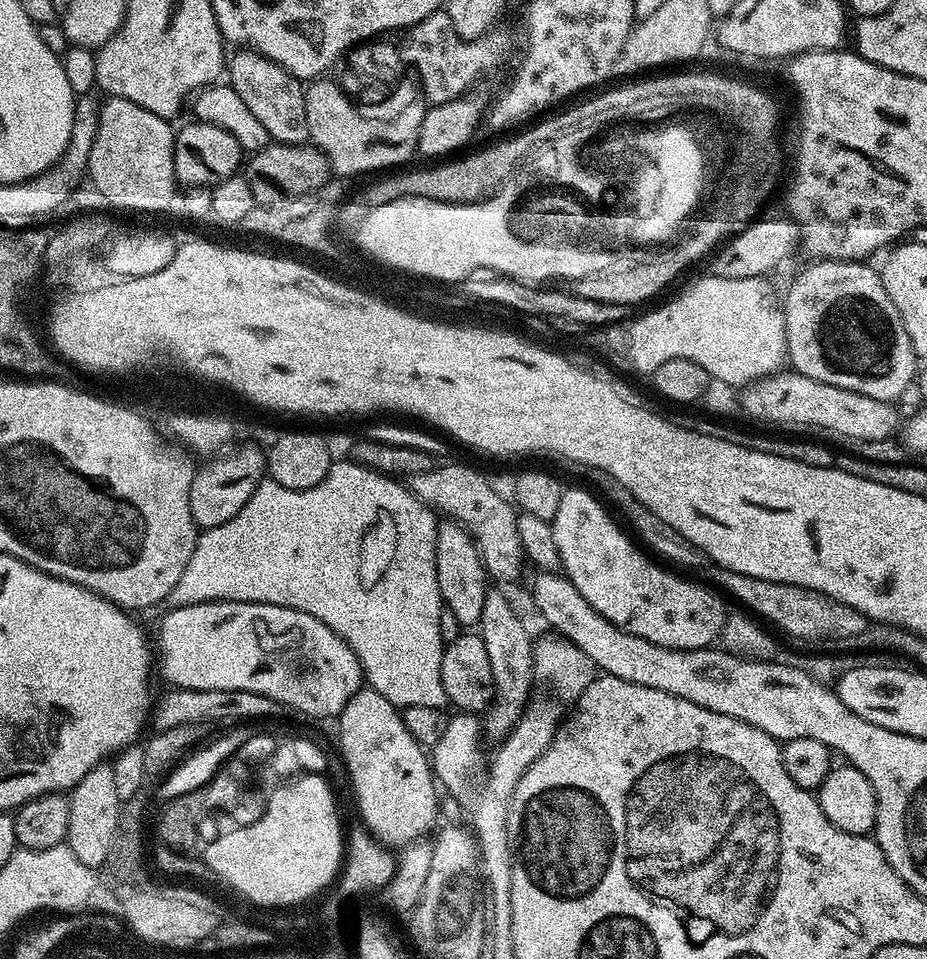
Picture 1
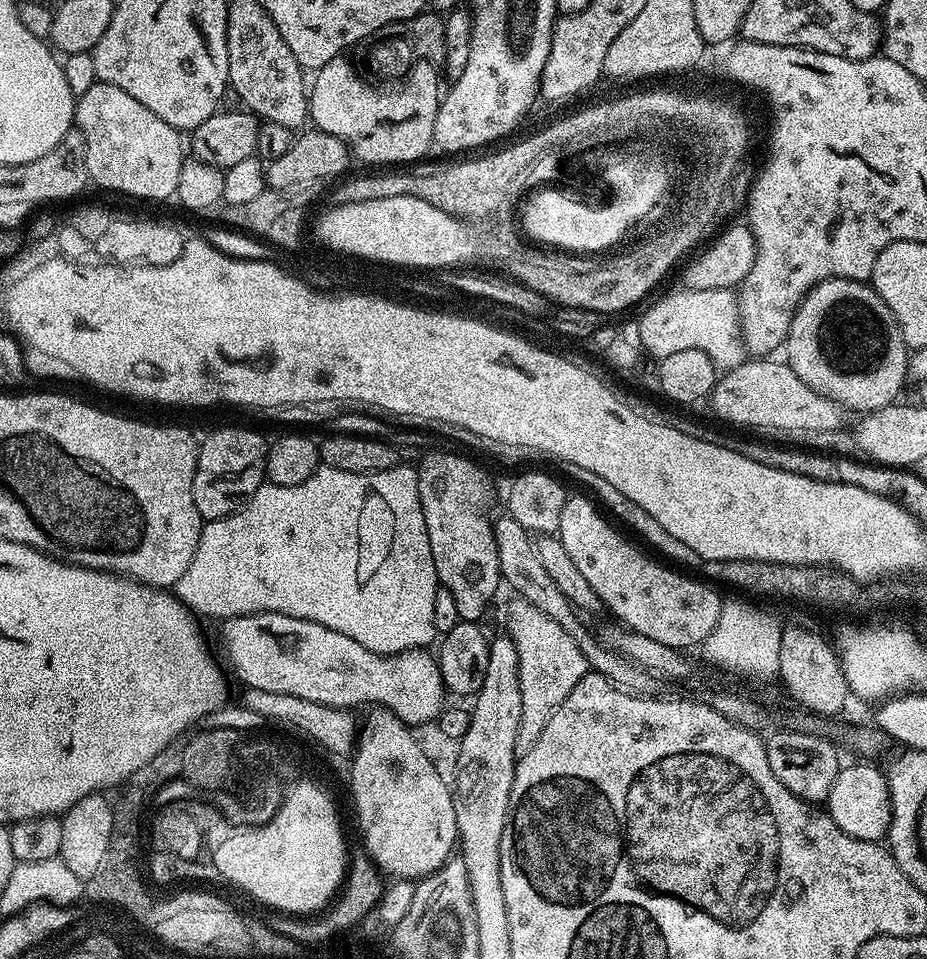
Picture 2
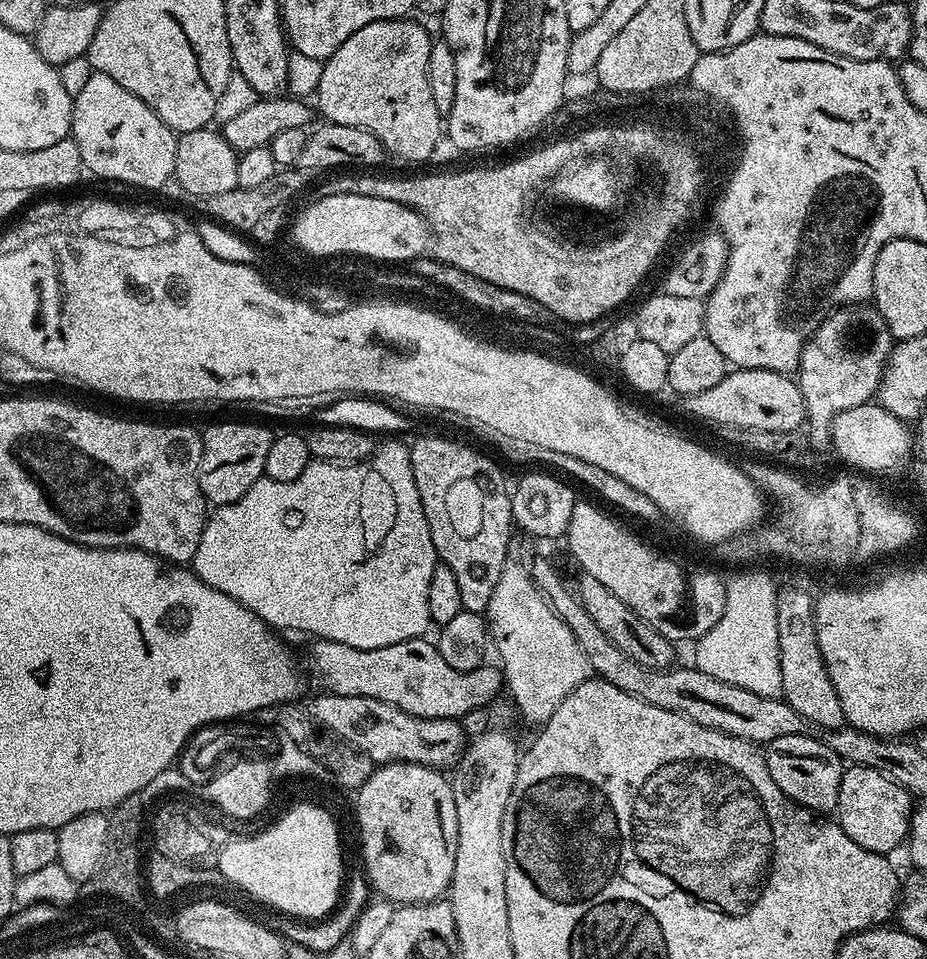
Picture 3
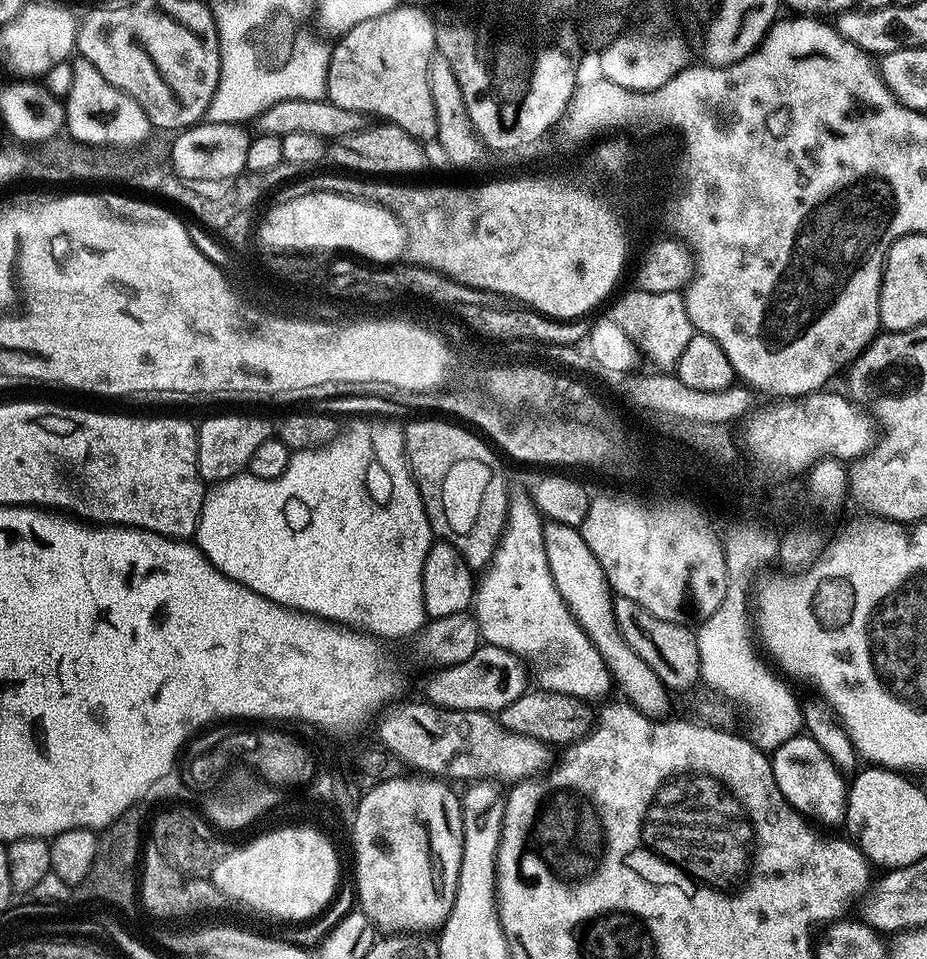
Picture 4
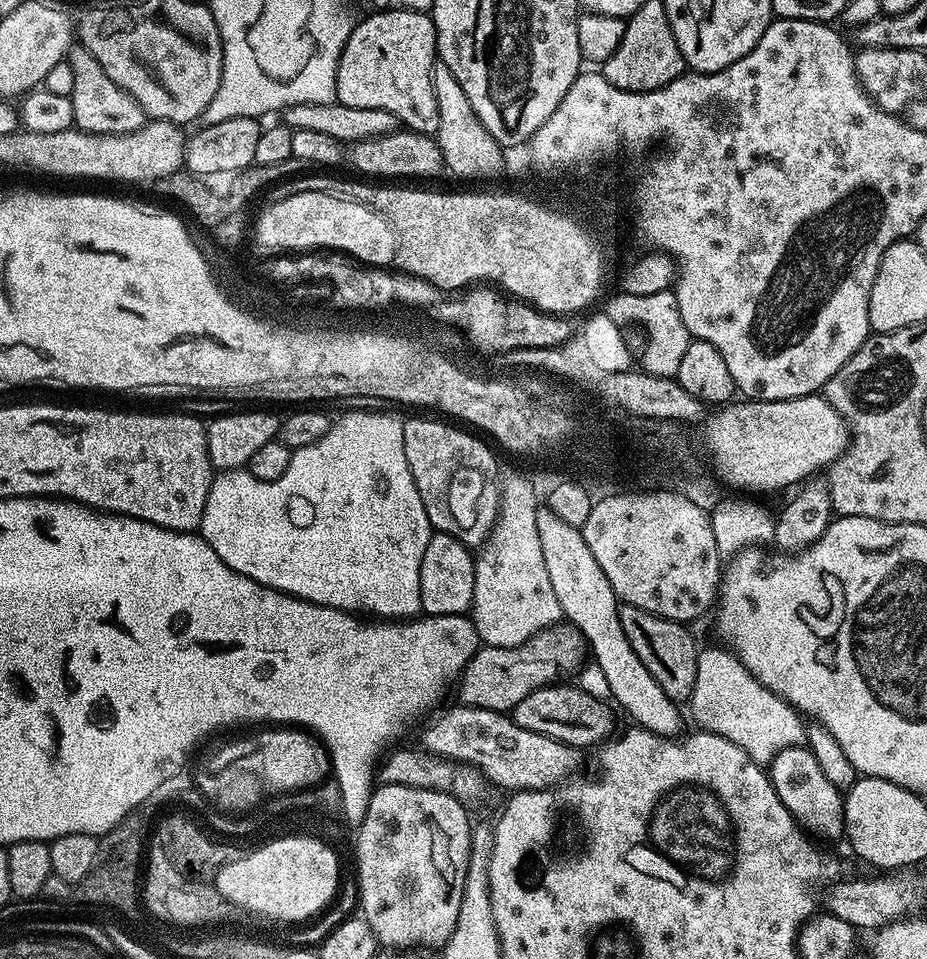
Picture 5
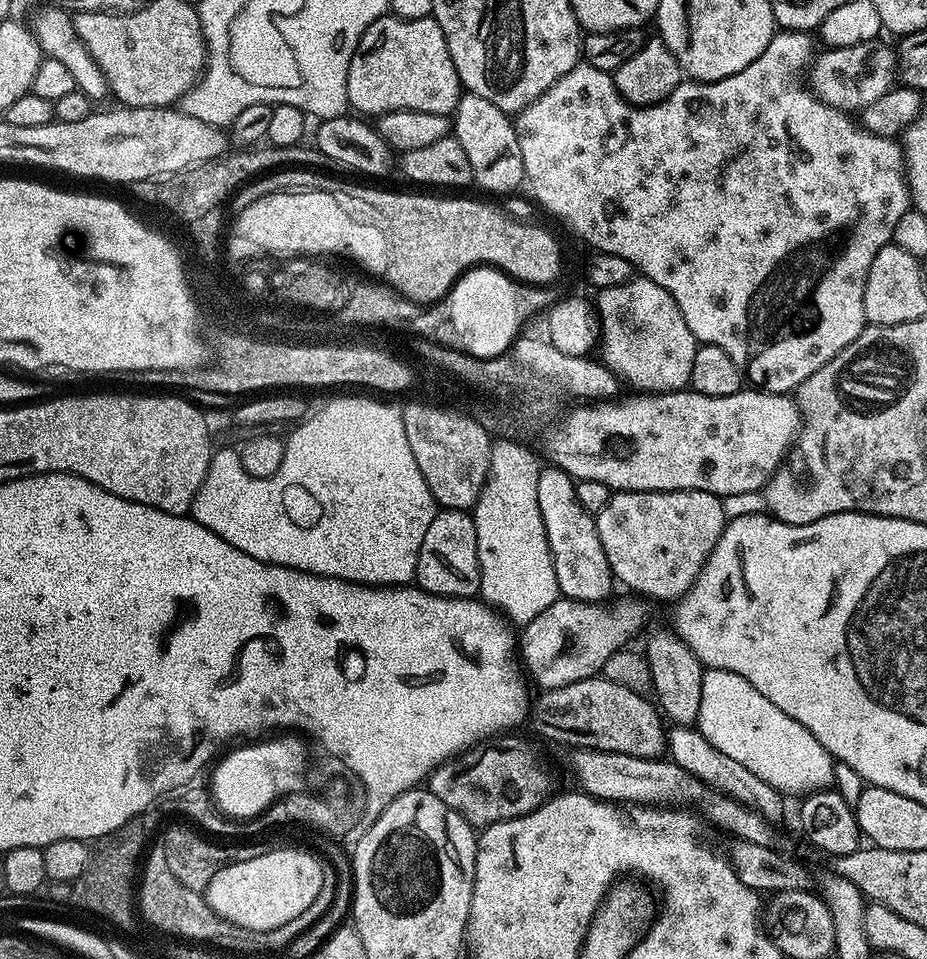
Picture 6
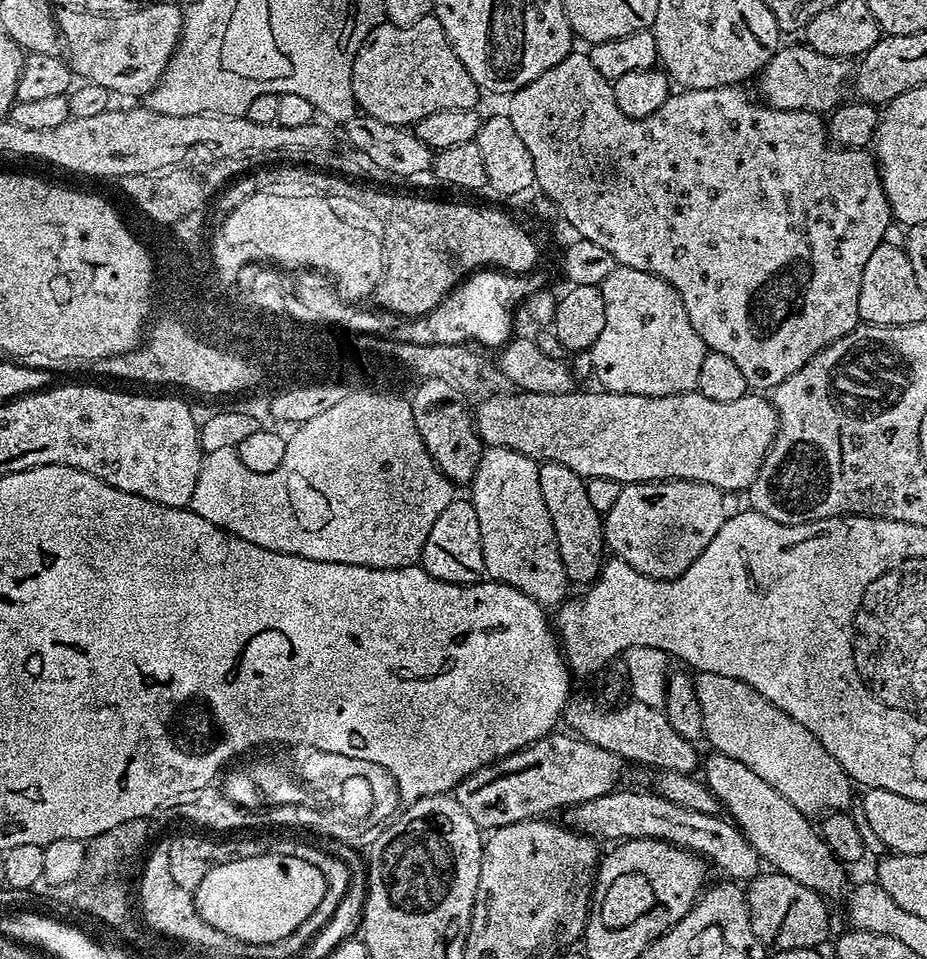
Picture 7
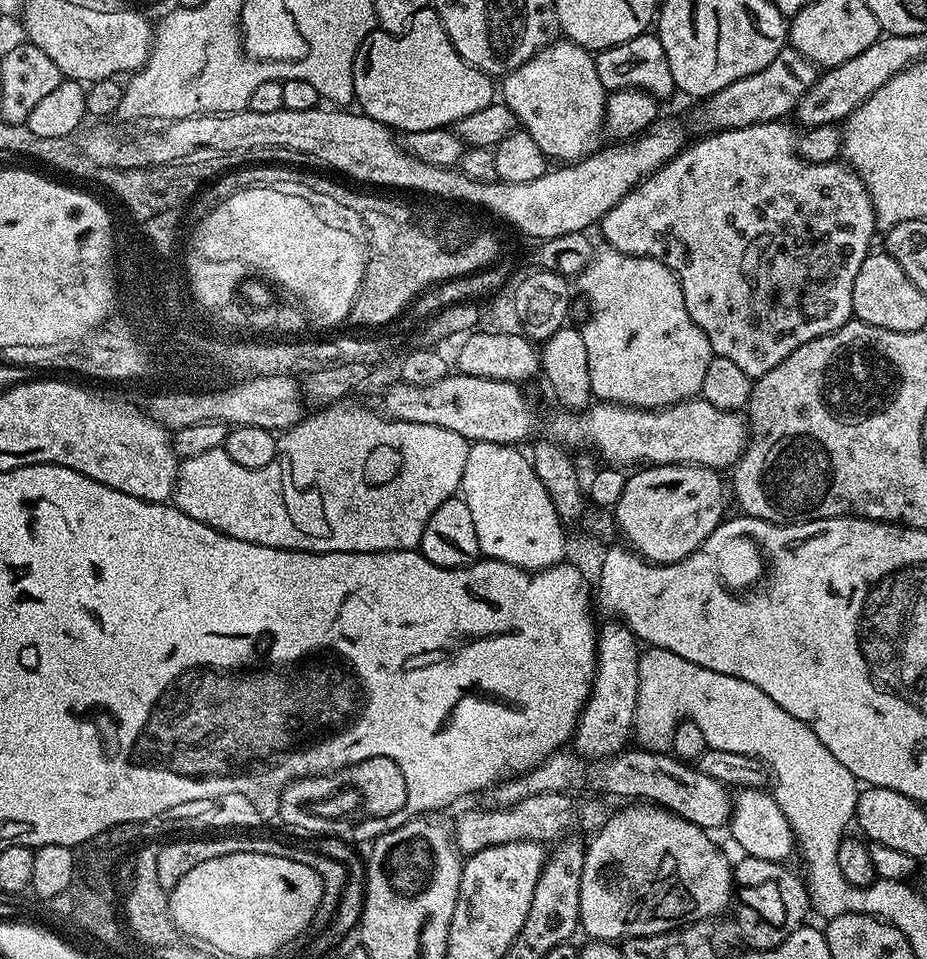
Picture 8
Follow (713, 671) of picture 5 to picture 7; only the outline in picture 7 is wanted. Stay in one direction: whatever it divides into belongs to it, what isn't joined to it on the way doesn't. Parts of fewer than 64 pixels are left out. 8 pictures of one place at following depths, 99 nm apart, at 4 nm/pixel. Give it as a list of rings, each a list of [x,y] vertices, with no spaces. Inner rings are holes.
[[[702,672],[695,677],[695,682],[696,697],[702,706],[704,736],[712,743],[711,747],[715,751],[742,762],[742,766],[750,766],[750,770],[754,770],[754,774],[758,774],[762,782],[770,782],[770,786],[774,786],[774,790],[778,790],[778,794],[782,794],[786,802],[798,806],[798,810],[802,813],[827,814],[833,810],[847,809],[853,803],[853,781],[848,779],[848,775],[828,753],[826,746],[822,746],[822,742],[818,742],[818,738],[814,738],[810,730],[806,730],[806,726],[794,722],[794,718],[778,710],[778,706],[762,698],[750,685],[743,684],[741,680],[722,678],[722,674]]]

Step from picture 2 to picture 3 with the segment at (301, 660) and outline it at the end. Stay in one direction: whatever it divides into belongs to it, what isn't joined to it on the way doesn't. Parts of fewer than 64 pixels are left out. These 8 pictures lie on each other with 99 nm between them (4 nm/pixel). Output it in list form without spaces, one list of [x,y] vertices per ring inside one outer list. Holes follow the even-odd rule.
[[[428,638],[407,640],[374,650],[351,648],[333,640],[317,639],[313,644],[316,645],[312,648],[312,672],[316,675],[317,682],[321,684],[321,689],[334,694],[378,698],[378,702],[398,706],[398,710],[404,710],[406,714],[414,714],[418,718],[442,718],[443,720],[461,718],[470,710],[488,706],[488,703],[499,694],[500,688],[502,692],[502,672],[499,667],[481,666],[469,672],[454,670],[454,666],[450,666],[446,658],[442,658],[439,647],[433,641],[431,644]]]

